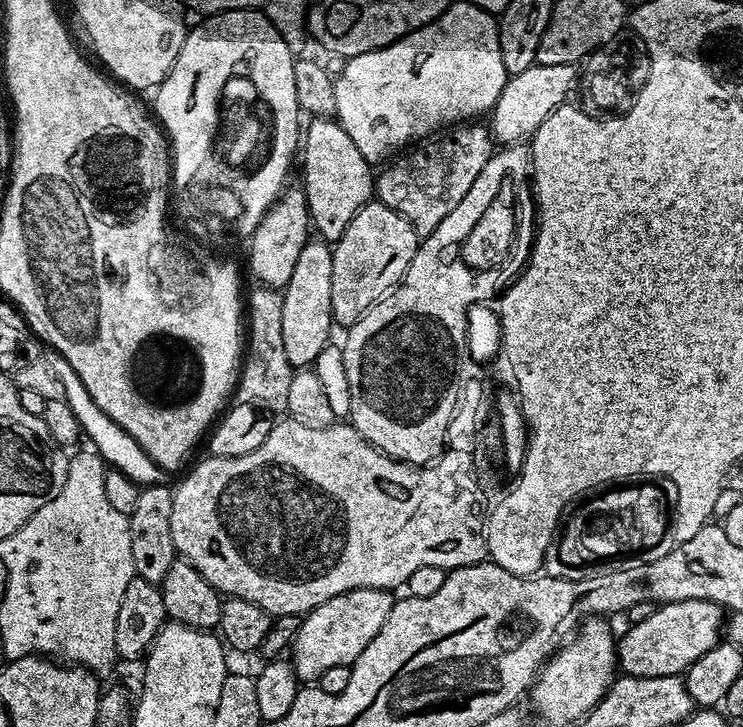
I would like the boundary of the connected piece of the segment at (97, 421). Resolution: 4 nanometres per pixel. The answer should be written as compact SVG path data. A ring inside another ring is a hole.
M51 350L45 351L42 359L50 374L54 374L58 382L62 382L63 400L68 403L70 410L74 410L74 418L78 418L81 433L92 443L89 445L100 453L105 465L108 468L117 468L122 474L126 474L126 478L141 486L165 483L164 468L158 466L158 462L154 462L154 458L150 458L150 454L146 454L146 450L142 450L142 446L138 446L138 442L134 442L134 438L130 438L130 434L126 434L126 430L122 430L122 426L118 426L114 418L103 412L98 402L94 402L94 398L90 398L90 390L86 390L86 386L82 386L82 378L74 374L74 366L70 366L70 362L62 358L62 354Z

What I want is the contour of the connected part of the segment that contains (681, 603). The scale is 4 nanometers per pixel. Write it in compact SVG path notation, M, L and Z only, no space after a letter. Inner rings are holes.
M679 600L673 604L662 604L657 607L650 618L644 622L631 625L625 636L621 635L618 640L618 668L623 675L641 676L642 678L662 678L663 676L679 676L687 672L688 667L706 650L722 640L722 609L719 604L709 600Z

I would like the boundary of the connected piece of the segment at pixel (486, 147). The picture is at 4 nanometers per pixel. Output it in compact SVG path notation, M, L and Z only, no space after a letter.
M464 122L453 126L397 155L387 165L389 168L375 177L375 199L390 206L390 210L398 210L414 226L417 237L426 237L438 230L438 222L466 198L466 190L474 186L474 178L482 174L482 166L486 166L493 151L492 133L485 125L483 128L480 122Z

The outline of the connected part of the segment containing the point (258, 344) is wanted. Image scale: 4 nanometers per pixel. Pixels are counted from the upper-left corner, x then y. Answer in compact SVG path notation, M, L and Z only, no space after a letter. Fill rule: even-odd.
M256 286L249 296L247 293L246 351L234 388L235 399L241 404L259 404L272 410L287 409L286 394L290 394L294 369L290 358L286 358L286 346L282 346L283 301L283 295L277 289L267 286Z

